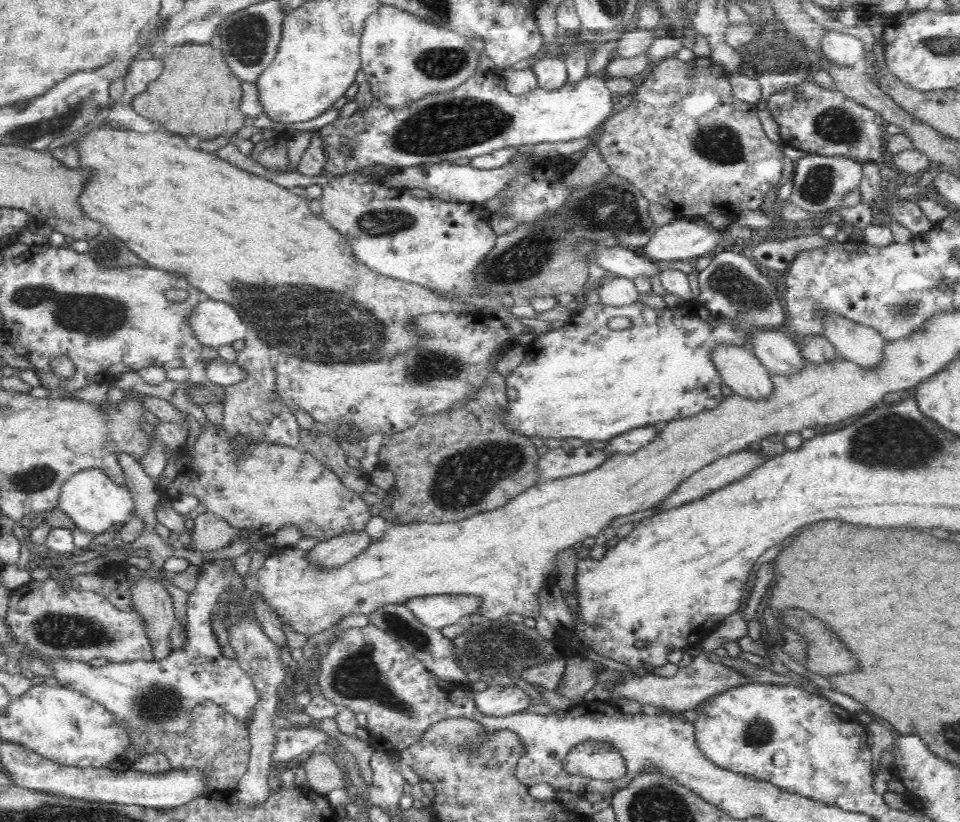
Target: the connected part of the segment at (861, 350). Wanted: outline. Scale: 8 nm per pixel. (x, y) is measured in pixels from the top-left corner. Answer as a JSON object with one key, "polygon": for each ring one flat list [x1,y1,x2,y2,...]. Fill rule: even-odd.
{"polygon":[[817,307,813,312,817,314,825,337,834,345,838,355,860,366,876,366,876,362,880,362,886,341,878,331,827,308]]}

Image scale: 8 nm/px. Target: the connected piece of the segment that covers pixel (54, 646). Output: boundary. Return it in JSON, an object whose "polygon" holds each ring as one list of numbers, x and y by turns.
{"polygon":[[55,572,42,581,30,581,22,590,20,596,15,594,10,597,14,604,9,603,5,622,11,632,17,637,16,642,24,646,40,662,48,664,50,661,66,660,88,663,93,658,107,658,108,663,131,663,136,661,154,660,152,657,152,644,146,636,146,626,142,616,136,612,134,604,127,609,120,610,110,598,106,598,99,591,84,590,70,586,64,588,64,579,60,579]]}

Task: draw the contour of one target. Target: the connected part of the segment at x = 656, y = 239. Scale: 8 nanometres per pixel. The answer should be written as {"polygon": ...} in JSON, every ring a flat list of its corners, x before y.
{"polygon":[[694,219,672,221,653,231,638,253,646,259,663,264,696,260,709,256,727,235,726,228,715,229,698,225]]}

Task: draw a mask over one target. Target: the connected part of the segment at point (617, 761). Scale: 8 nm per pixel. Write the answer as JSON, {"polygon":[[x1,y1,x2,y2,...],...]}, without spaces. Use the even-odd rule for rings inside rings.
{"polygon":[[584,742,563,758,562,769,569,776,582,776,602,781,616,781,627,774,625,763,616,750,598,749]]}

